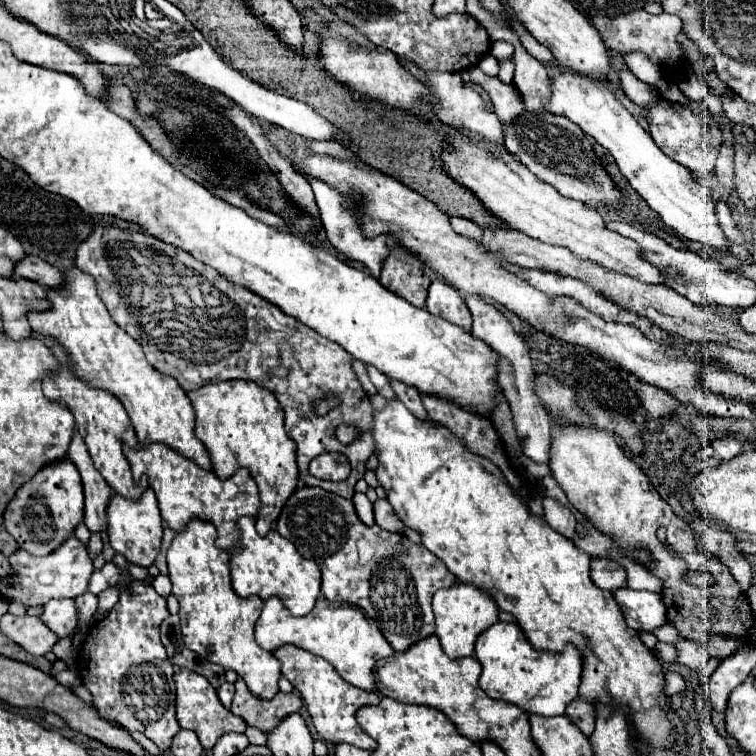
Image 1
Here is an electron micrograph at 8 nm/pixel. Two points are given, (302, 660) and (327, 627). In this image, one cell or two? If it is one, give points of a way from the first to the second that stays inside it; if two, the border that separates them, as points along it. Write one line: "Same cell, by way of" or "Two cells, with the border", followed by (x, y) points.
Two cells, with the border (273, 652), (283, 645), (295, 645), (295, 647), (306, 649), (309, 653), (314, 653), (326, 659), (333, 665), (335, 671), (352, 685)

